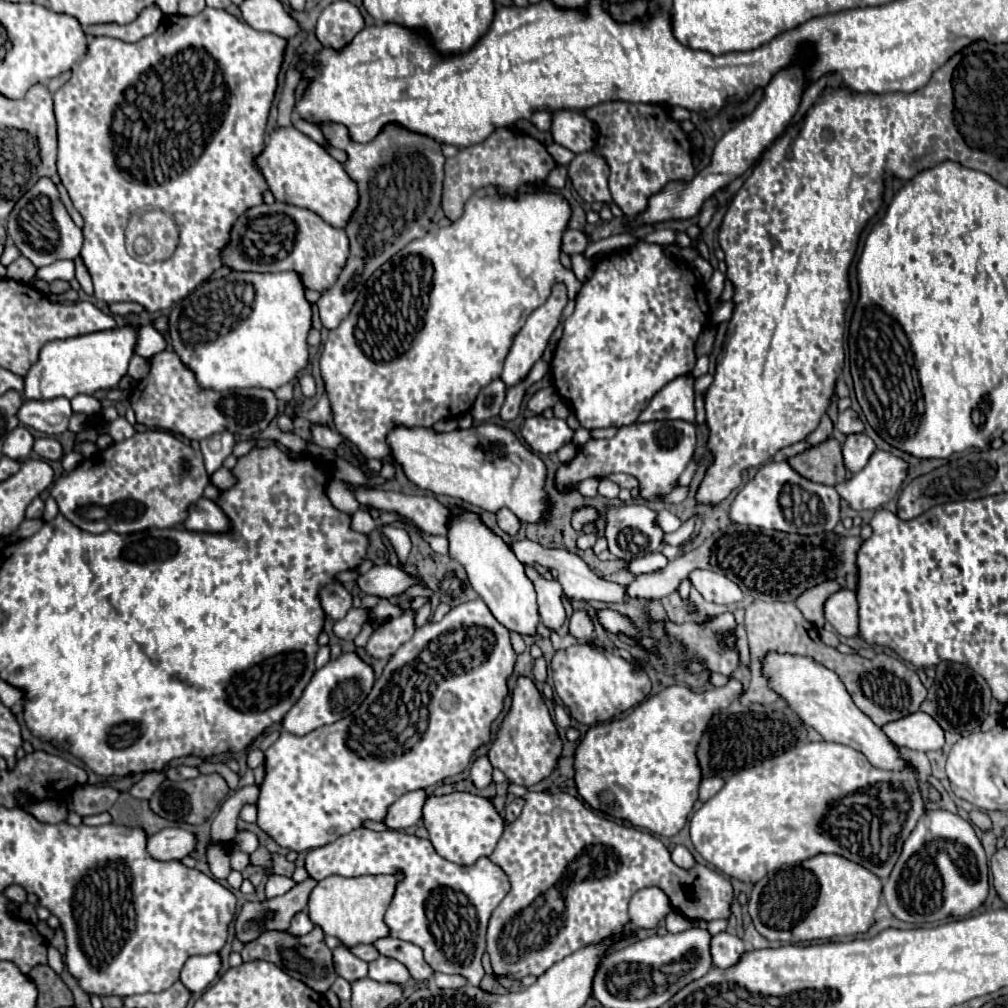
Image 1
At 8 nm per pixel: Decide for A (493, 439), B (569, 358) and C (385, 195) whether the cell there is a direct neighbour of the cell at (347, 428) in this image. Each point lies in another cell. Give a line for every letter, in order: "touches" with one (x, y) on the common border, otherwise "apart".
A: touches (403, 427)
B: touches (578, 291)
C: touches (372, 273)

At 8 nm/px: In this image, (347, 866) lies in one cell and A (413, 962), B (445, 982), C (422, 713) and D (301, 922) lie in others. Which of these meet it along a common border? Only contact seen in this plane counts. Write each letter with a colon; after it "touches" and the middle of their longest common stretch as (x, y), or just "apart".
A: touches (418, 946)
B: touches (453, 973)
C: touches (334, 840)
D: apart

